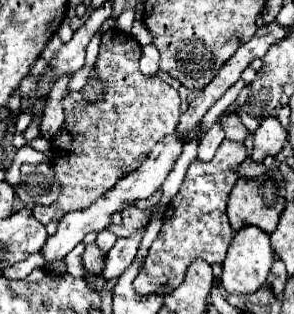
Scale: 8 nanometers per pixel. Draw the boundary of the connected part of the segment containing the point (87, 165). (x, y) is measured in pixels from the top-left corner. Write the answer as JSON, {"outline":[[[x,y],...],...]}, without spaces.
{"outline":[[[119,29],[105,31],[97,57],[99,79],[107,87],[105,101],[85,107],[81,93],[71,93],[61,101],[65,125],[53,139],[51,163],[55,177],[61,179],[63,193],[51,207],[33,208],[33,215],[43,225],[59,221],[73,209],[87,209],[97,197],[111,191],[123,175],[135,171],[165,133],[175,132],[179,125],[179,93],[157,77],[145,77],[139,71],[139,57],[141,47],[131,35]]]}

